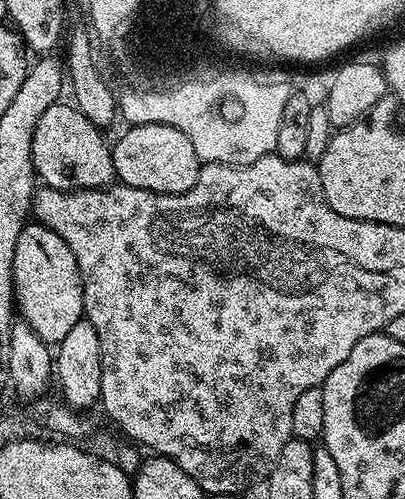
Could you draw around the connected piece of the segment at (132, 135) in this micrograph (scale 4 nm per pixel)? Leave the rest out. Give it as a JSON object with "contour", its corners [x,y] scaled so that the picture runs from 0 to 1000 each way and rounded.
{"contour":[[[360,242],[309,257],[309,267],[274,293],[286,363],[383,387],[457,387],[489,367],[499,325],[479,303],[479,287],[402,242]]]}

